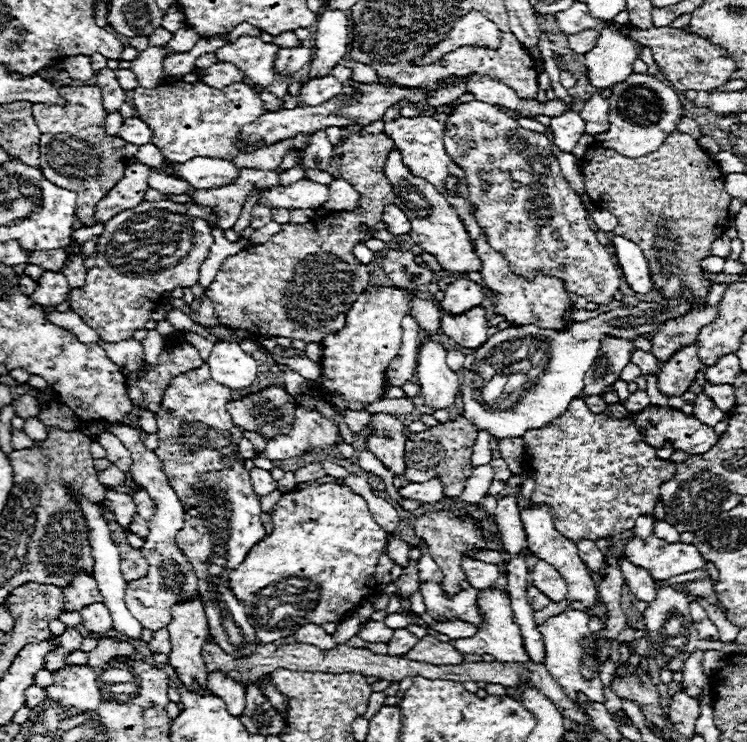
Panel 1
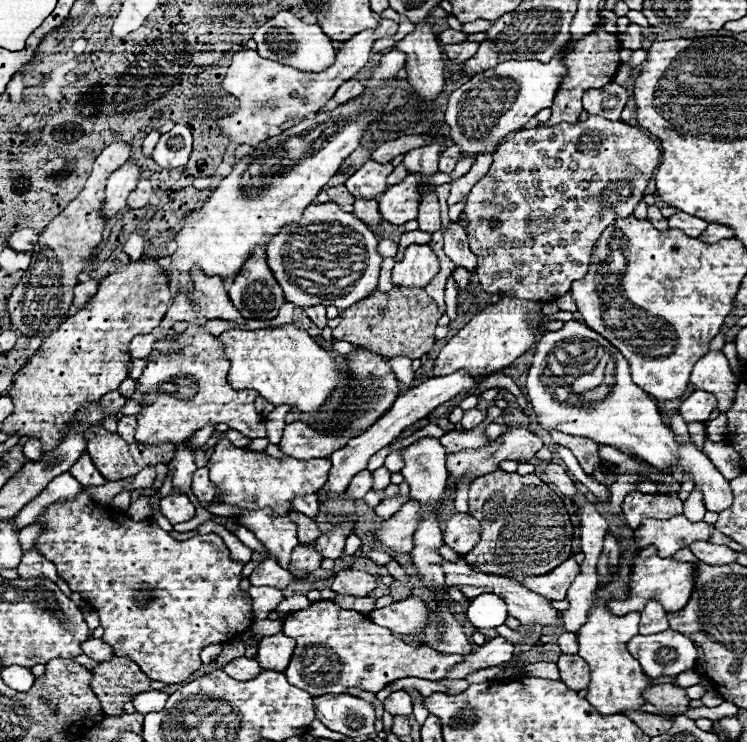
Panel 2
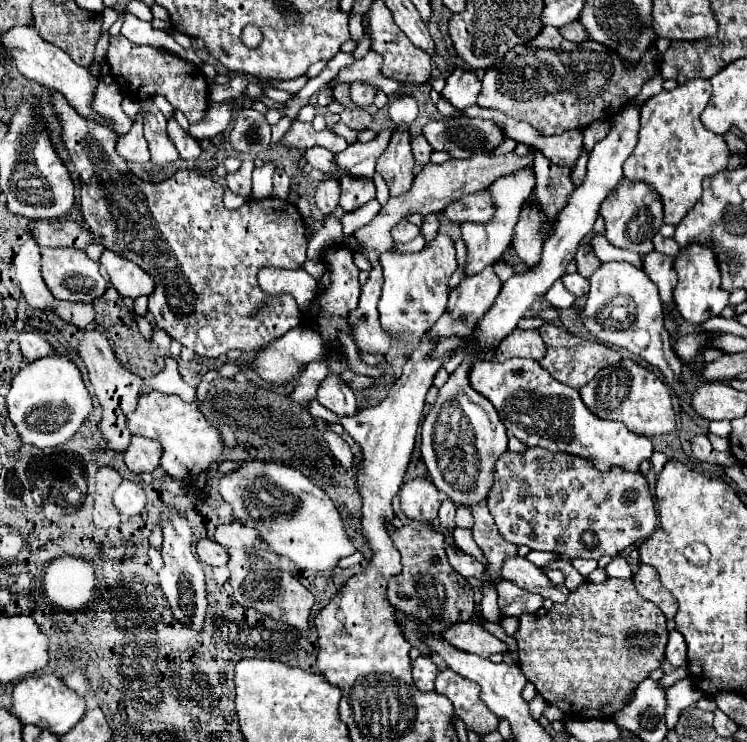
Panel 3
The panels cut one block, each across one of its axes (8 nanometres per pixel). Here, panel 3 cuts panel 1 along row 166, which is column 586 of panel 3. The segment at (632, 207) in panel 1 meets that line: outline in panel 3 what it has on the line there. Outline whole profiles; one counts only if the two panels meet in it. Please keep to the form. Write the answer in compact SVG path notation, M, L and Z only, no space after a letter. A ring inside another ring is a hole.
M608 578L606 582L602 584L594 584L594 582L584 582L580 584L580 588L576 588L574 592L570 592L570 596L566 598L566 602L562 604L554 604L548 612L544 614L522 614L520 618L520 624L518 624L518 632L516 632L516 642L518 642L518 666L520 670L524 672L524 676L536 686L538 694L552 706L560 708L560 712L566 716L566 718L602 718L602 720L608 720L612 718L616 712L620 712L624 708L624 704L628 702L630 694L634 692L634 688L650 676L652 670L660 668L662 660L664 660L664 648L666 648L666 642L668 642L668 630L666 630L666 616L664 612L652 604L650 600L644 600L642 596L638 596L632 580L620 580L620 578Z

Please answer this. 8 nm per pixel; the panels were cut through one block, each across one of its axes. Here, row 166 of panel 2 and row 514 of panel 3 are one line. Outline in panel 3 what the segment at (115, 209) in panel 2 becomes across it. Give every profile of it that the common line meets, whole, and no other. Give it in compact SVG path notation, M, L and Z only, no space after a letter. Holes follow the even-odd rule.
M124 480L120 488L114 492L114 506L124 518L140 514L144 510L144 504L146 504L146 494L140 484Z

